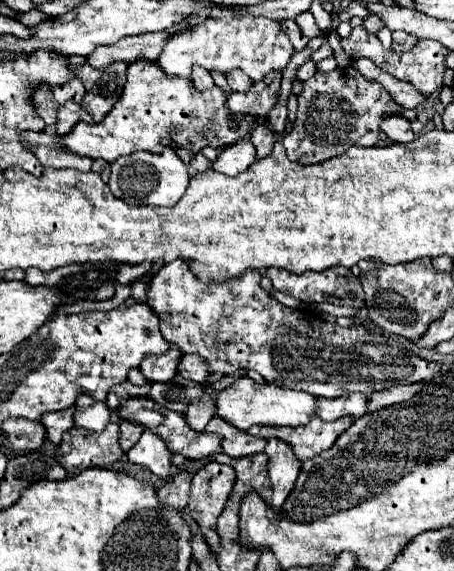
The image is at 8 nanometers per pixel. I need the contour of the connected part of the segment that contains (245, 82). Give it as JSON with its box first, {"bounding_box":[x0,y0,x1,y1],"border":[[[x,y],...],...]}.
{"bounding_box":[227,69,253,91],"border":[[[233,69],[231,73],[227,73],[227,83],[229,83],[231,91],[247,91],[253,81],[243,71]]]}

